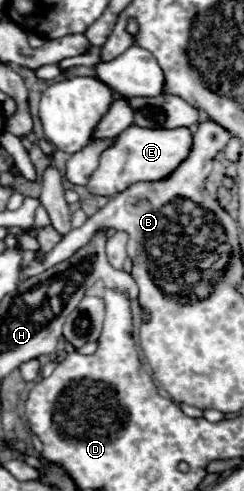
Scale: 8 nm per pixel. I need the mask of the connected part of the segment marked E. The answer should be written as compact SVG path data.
M129 126L117 136L117 144L101 154L99 168L93 172L87 188L95 196L113 196L135 182L155 182L169 178L189 156L193 132L189 128L141 128Z

